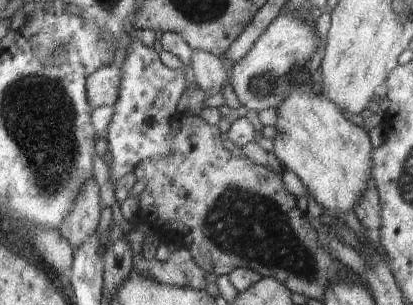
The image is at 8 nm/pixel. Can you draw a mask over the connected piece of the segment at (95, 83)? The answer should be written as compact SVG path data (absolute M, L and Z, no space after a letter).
M111 65L101 67L87 77L85 90L87 102L92 109L111 106L119 92L122 70Z

